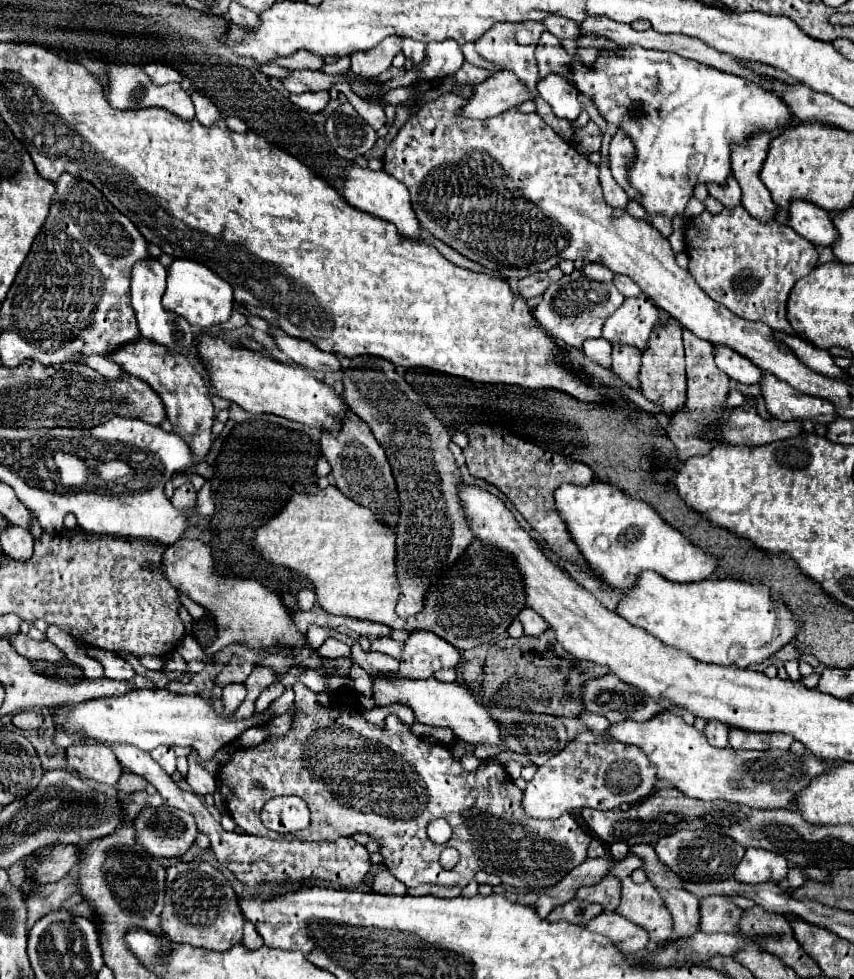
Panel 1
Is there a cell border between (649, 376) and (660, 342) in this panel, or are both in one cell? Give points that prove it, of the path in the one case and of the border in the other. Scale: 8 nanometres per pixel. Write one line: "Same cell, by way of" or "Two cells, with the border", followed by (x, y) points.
Same cell, by way of (662, 359), (658, 350)

